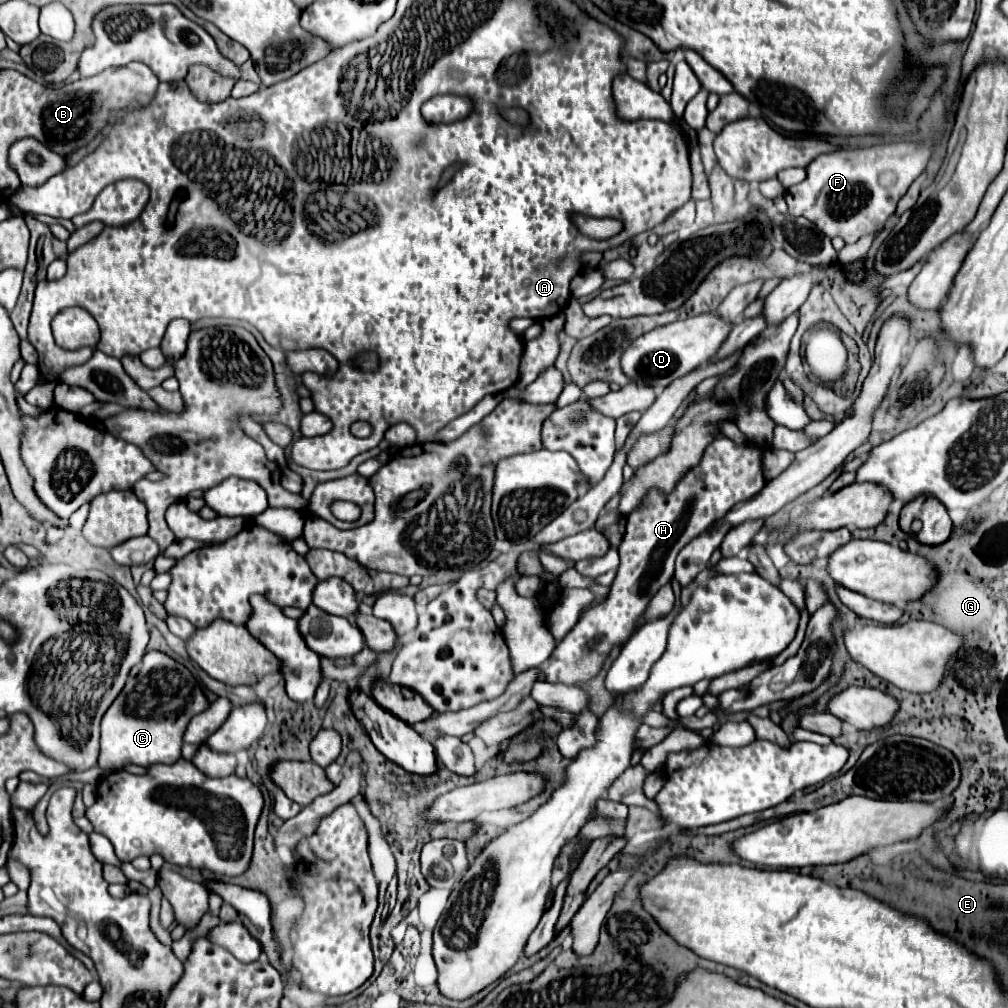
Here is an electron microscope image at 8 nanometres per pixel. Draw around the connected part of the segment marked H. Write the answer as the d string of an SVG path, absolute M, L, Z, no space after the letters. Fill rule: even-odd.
M720 435L706 449L700 465L688 471L670 495L650 491L644 509L634 511L626 521L626 533L620 543L620 567L608 599L588 611L556 645L546 667L548 681L574 685L594 677L610 649L618 643L626 643L634 635L634 627L652 595L656 595L656 591L672 579L674 559L680 549L700 535L710 523L722 519L732 505L760 493L764 485L762 449L756 445L736 445L728 437Z

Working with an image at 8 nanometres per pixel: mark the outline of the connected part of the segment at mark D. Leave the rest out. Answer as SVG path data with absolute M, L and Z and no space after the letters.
M700 313L688 319L678 319L664 327L656 327L642 337L638 337L622 357L622 369L628 373L630 381L652 385L656 393L668 387L674 379L690 373L692 369L708 363L710 357L720 349L722 341L728 337L732 323L718 317L716 313Z

